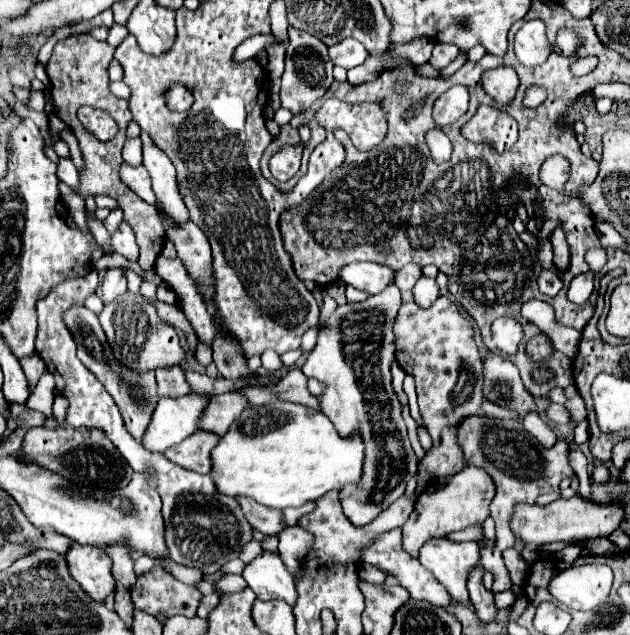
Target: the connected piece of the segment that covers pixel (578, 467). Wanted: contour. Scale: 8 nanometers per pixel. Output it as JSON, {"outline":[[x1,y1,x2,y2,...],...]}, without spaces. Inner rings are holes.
{"outline":[[570,450,569,463,579,481,579,493,584,500,591,500,592,481,587,468,587,458,579,450]]}

